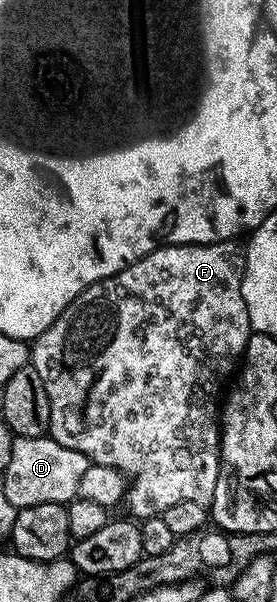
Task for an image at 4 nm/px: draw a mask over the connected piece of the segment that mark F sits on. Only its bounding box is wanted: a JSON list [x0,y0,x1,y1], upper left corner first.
[31,239,251,521]

